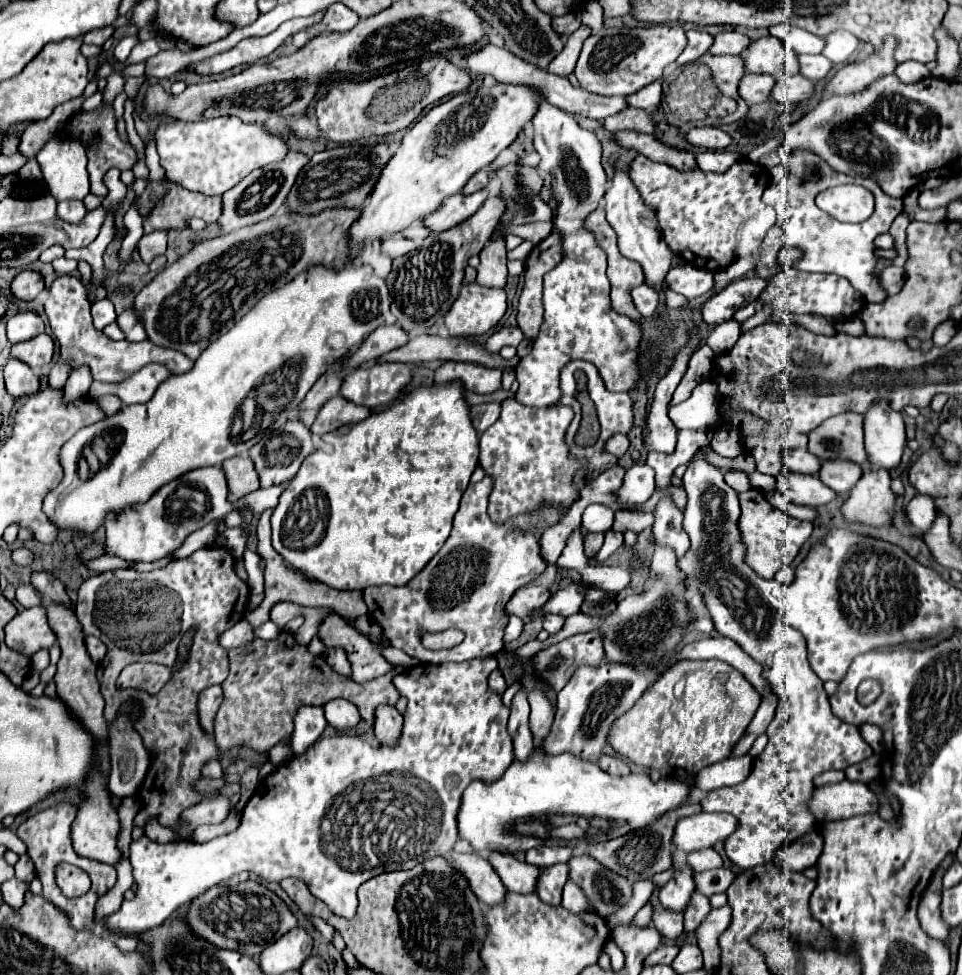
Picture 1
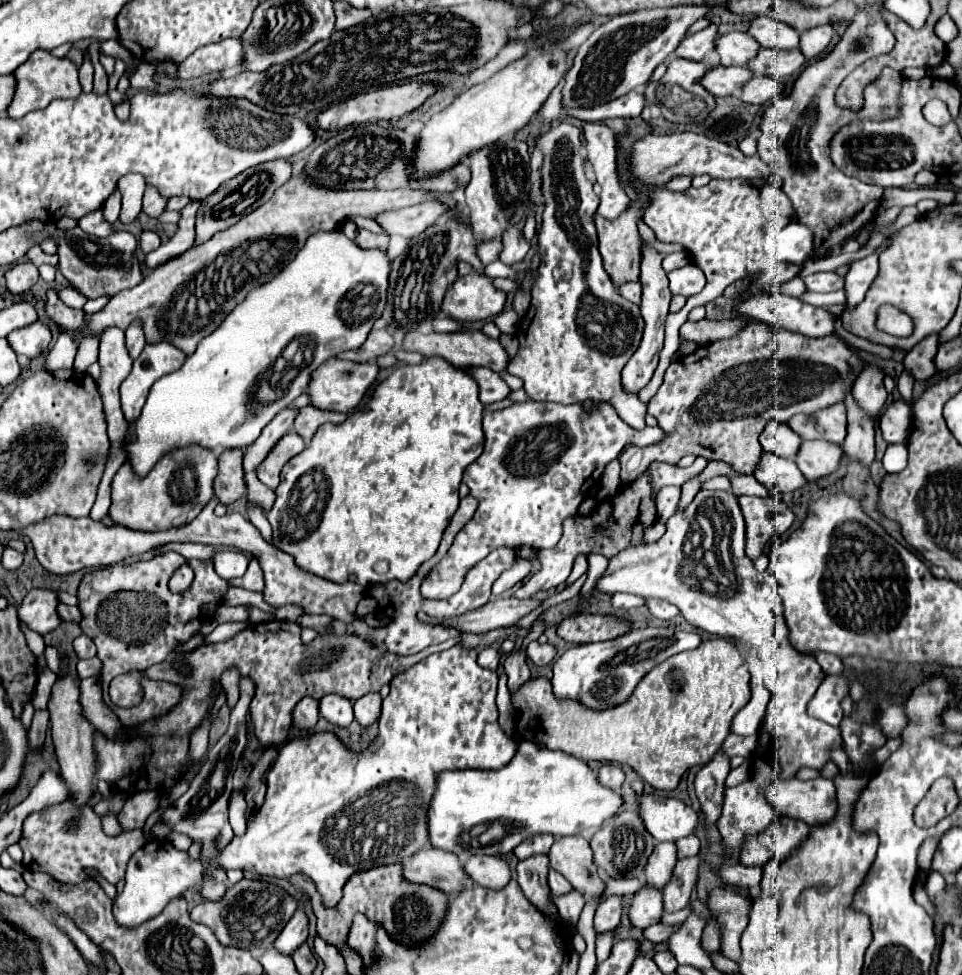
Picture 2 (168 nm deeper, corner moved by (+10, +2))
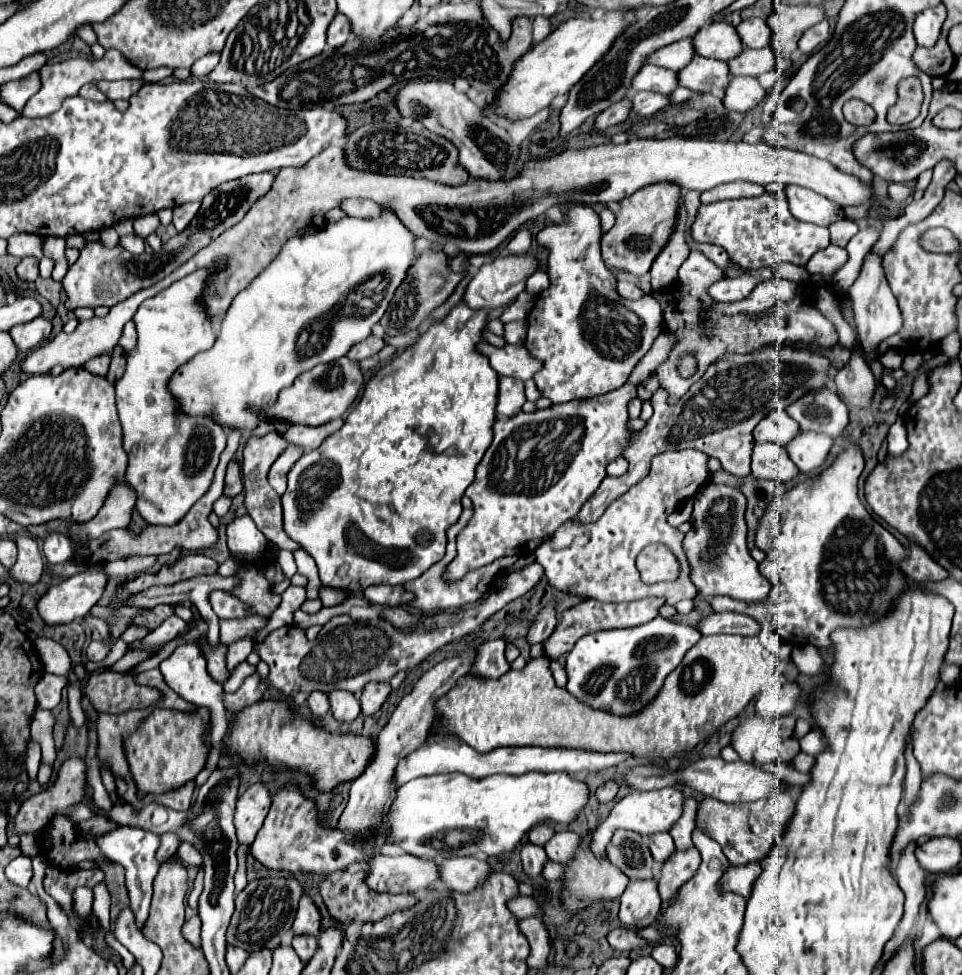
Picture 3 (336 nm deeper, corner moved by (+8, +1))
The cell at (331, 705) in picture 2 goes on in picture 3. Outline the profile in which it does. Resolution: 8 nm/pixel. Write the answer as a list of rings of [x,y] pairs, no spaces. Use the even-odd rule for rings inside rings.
[[[343,690],[331,692],[329,702],[331,702],[331,712],[333,712],[335,720],[339,720],[339,722],[353,722],[361,712],[357,698]]]

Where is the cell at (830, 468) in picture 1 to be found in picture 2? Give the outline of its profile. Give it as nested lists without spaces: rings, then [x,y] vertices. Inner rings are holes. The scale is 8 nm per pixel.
[[[817,439],[817,441],[803,441],[795,461],[809,481],[819,481],[839,467],[841,457],[843,449],[839,445]]]

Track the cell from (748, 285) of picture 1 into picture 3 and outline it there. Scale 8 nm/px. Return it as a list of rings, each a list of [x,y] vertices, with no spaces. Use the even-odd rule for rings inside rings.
[[[827,246],[825,250],[817,252],[817,256],[813,256],[813,260],[807,262],[807,270],[809,274],[821,274],[821,276],[833,276],[845,262],[847,262],[847,250],[841,246]]]

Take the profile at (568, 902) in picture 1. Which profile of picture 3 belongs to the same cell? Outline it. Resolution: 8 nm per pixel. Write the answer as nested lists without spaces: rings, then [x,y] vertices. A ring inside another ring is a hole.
[[[547,860],[545,868],[543,868],[543,878],[557,882],[561,876],[563,876],[563,866],[557,864],[557,862],[553,862],[553,860]]]

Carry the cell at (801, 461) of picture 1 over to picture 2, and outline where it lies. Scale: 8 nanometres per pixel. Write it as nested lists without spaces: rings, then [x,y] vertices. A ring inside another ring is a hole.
[[[773,419],[765,431],[759,437],[759,443],[763,443],[763,451],[775,453],[785,459],[795,459],[801,447],[801,437],[789,429],[787,423],[779,423]]]

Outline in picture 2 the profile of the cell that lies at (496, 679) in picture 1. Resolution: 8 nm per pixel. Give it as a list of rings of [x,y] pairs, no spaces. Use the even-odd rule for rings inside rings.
[[[487,647],[479,653],[479,665],[483,669],[489,669],[489,671],[495,671],[497,665],[499,665],[499,651],[493,649],[493,647]]]

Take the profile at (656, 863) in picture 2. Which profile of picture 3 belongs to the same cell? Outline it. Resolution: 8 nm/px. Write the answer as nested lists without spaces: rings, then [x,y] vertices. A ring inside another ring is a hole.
[[[657,832],[657,834],[653,834],[653,836],[649,838],[649,850],[651,850],[655,862],[663,864],[663,862],[675,852],[675,848],[673,848],[673,838],[671,838],[667,832]]]

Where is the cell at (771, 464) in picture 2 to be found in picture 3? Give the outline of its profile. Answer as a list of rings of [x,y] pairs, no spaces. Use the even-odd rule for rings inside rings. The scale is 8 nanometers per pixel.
[[[755,444],[751,454],[751,472],[755,478],[789,482],[799,470],[791,462],[787,450],[779,444]]]

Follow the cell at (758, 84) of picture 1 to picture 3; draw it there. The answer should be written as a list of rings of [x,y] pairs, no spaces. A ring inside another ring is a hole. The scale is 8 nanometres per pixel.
[[[695,56],[681,72],[679,72],[679,86],[707,92],[713,86],[725,88],[729,84],[729,68],[721,60],[709,60],[703,56]]]

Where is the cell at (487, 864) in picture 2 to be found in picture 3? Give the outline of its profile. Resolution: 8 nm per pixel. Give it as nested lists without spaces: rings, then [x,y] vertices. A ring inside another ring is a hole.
[[[473,856],[439,860],[437,868],[447,888],[455,892],[471,892],[475,886],[481,884],[481,880],[485,880],[491,874],[489,864]]]

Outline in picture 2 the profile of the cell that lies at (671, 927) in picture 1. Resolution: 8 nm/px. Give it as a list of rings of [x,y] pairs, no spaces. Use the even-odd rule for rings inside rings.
[[[643,885],[629,907],[629,919],[635,927],[647,929],[649,925],[659,923],[663,917],[663,893]]]

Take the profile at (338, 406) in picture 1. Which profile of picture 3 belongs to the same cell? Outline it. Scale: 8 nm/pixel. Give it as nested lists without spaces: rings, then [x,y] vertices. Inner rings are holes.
[[[337,418],[337,420],[331,420],[323,426],[317,426],[317,428],[305,428],[305,426],[289,426],[287,432],[283,434],[283,438],[289,442],[289,444],[297,444],[301,446],[303,450],[315,450],[323,444],[323,440],[327,436],[331,436],[333,432],[337,432],[339,428],[343,426],[343,420]]]

